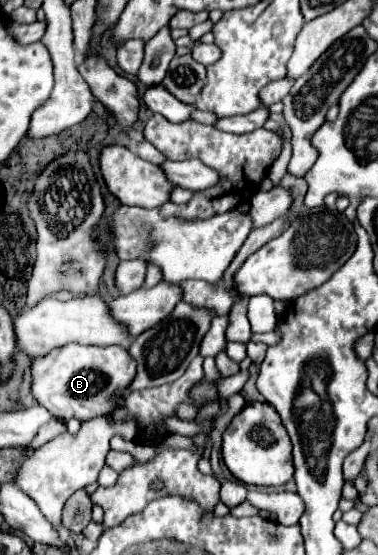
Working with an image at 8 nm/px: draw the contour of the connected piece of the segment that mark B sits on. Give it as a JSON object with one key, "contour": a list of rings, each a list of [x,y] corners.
{"contour":[[[72,343],[62,349],[52,349],[48,355],[32,361],[32,395],[56,419],[68,421],[76,417],[78,421],[86,421],[94,415],[110,413],[134,375],[136,363],[124,347]]]}

